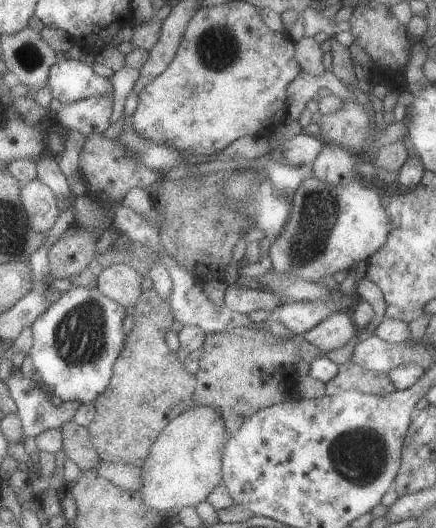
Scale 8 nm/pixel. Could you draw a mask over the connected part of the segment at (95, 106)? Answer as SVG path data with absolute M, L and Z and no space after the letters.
M113 86L113 94L109 94L109 96L93 96L69 106L64 105L59 112L52 115L70 131L79 130L79 132L83 132L88 137L93 134L104 134L113 124L113 112L115 112L113 110L115 108L114 90L115 86Z

